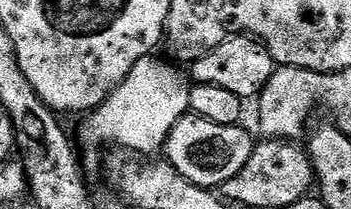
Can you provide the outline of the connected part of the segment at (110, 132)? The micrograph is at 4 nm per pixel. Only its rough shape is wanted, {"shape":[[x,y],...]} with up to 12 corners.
{"shape":[[148,54],[89,119],[96,142],[157,156],[190,111],[181,66]]}

